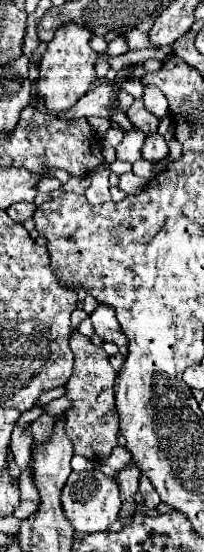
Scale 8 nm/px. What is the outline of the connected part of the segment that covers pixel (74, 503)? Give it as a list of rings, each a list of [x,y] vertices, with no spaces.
[[[99,470],[89,472],[71,472],[67,478],[67,484],[61,492],[61,506],[65,518],[71,522],[71,526],[77,532],[89,534],[89,532],[105,532],[109,526],[117,520],[121,498],[119,498],[119,486],[111,476],[105,476]]]

